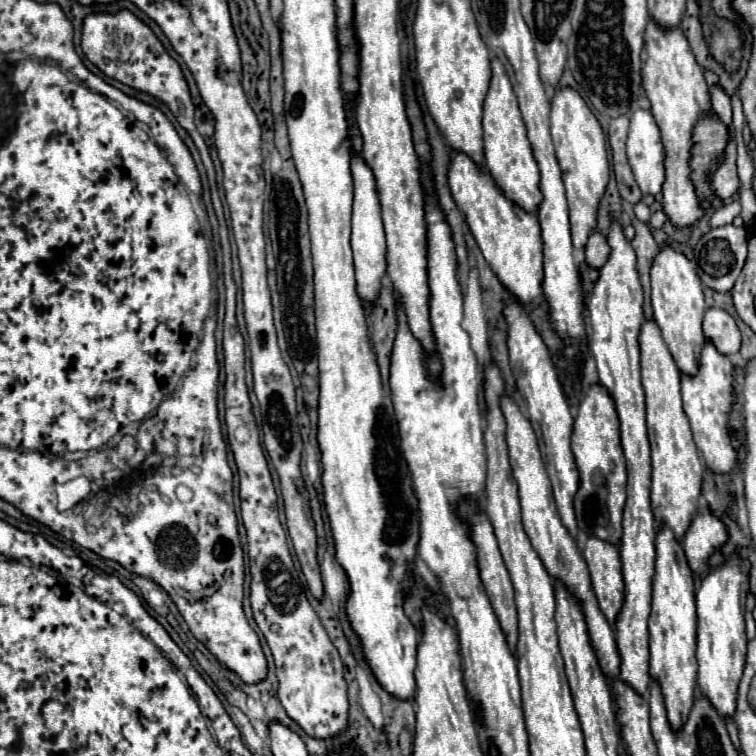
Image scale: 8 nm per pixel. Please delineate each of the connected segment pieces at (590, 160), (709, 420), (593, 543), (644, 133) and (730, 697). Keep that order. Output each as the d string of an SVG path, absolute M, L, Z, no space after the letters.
M570 87L560 89L552 97L552 113L550 113L550 129L552 141L556 149L556 159L562 169L562 179L566 185L566 197L570 207L570 225L572 225L572 241L576 249L584 249L590 233L596 227L596 215L600 209L600 199L608 185L608 155L606 155L606 137L604 131L588 109L584 99Z
M704 345L696 377L682 375L682 401L692 425L694 443L702 451L708 469L712 469L714 473L732 473L740 463L740 451L732 445L732 439L744 439L742 409L732 409L736 403L734 365L726 355L718 353L714 345Z
M590 537L582 555L588 563L592 587L598 597L600 609L606 615L608 623L614 625L624 603L624 579L618 547Z
M636 109L632 113L626 151L630 151L630 167L640 191L644 195L660 193L664 183L664 147L650 111Z
M730 557L722 567L708 573L696 591L698 607L698 689L720 717L734 717L738 683L746 663L744 603L748 595L748 565L740 557Z

